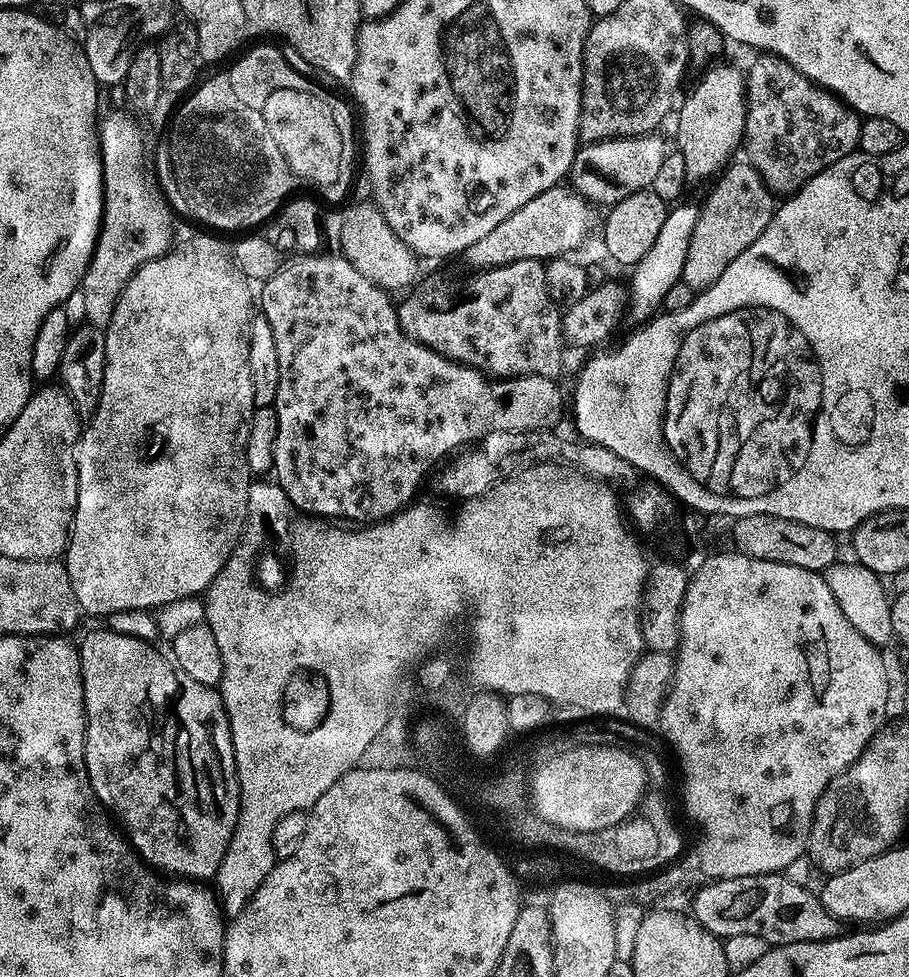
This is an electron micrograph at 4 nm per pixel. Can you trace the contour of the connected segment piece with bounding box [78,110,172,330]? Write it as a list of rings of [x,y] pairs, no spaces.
[[[127,111],[112,112],[98,124],[98,147],[100,149],[100,173],[103,176],[103,212],[99,216],[99,232],[91,248],[88,268],[81,276],[78,297],[84,307],[84,320],[97,329],[107,329],[114,314],[114,306],[126,286],[126,282],[142,265],[164,255],[170,247],[171,230],[168,229],[170,205],[165,189],[160,188],[152,168],[148,165],[148,148],[144,145],[144,132],[135,124]]]

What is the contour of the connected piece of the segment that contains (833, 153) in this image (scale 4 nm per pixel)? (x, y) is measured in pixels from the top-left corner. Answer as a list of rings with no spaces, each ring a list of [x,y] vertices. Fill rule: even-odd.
[[[780,56],[757,57],[746,68],[748,117],[742,148],[773,194],[791,194],[838,158],[857,151],[861,117],[839,96],[814,84]]]

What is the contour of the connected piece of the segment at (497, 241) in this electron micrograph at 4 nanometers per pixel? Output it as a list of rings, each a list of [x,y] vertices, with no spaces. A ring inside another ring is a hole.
[[[557,186],[530,198],[526,206],[514,210],[510,218],[498,222],[490,234],[478,238],[470,250],[470,256],[482,262],[485,267],[509,264],[515,260],[547,261],[549,258],[568,256],[575,248],[580,248],[588,240],[592,231],[597,231],[597,209],[592,201],[587,200],[581,192],[571,186]],[[565,187],[565,188],[564,188]]]

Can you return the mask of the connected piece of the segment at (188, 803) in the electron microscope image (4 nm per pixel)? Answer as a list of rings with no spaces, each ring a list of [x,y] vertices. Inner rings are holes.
[[[101,631],[90,633],[78,644],[86,722],[84,757],[90,786],[149,868],[187,882],[211,881],[222,866],[240,809],[234,746],[220,693],[194,682],[149,641]]]

